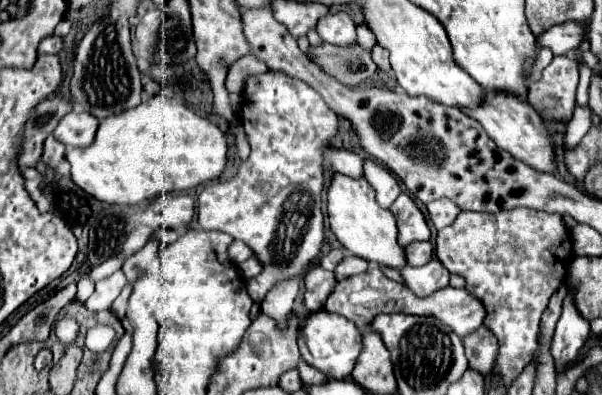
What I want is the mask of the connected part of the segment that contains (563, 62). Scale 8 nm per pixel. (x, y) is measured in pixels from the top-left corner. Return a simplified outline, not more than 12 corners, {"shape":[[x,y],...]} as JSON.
{"shape":[[556,55],[528,87],[546,119],[568,121],[578,61]]}

